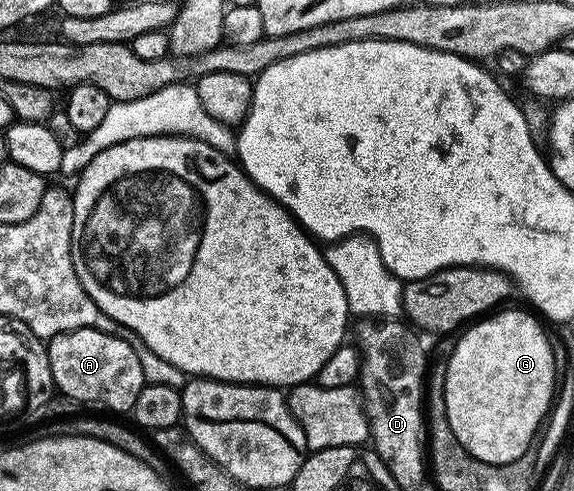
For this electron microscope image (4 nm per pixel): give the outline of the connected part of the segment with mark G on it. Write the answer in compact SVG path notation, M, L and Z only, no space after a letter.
M508 308L469 324L455 338L446 367L444 398L446 411L452 414L452 429L484 461L521 457L537 440L558 389L549 334L540 326L541 318L527 308Z

